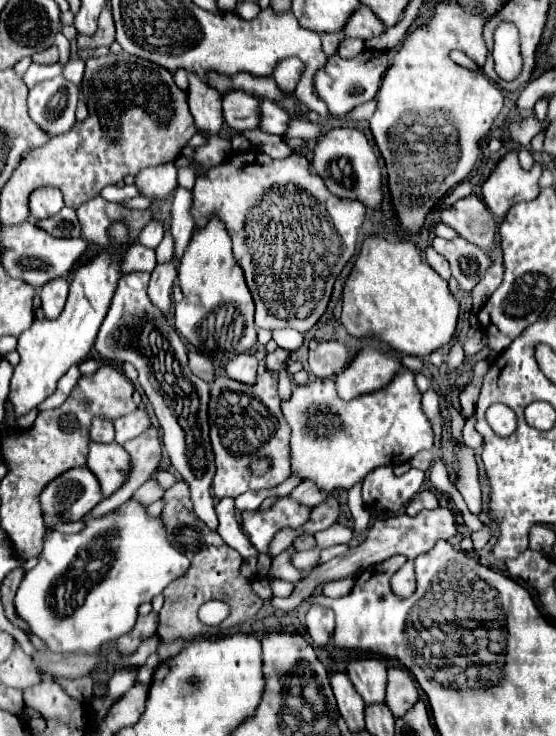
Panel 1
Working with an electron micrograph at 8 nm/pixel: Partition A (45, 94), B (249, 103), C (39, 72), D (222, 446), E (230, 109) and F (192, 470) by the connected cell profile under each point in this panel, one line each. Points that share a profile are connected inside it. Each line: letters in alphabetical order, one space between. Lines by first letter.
A
B E
C
D
F

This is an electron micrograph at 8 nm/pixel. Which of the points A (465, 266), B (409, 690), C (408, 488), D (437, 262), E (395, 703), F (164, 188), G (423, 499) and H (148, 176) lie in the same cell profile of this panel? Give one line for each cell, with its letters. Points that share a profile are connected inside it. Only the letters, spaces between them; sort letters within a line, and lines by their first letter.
A
B E
C
D
F H
G

